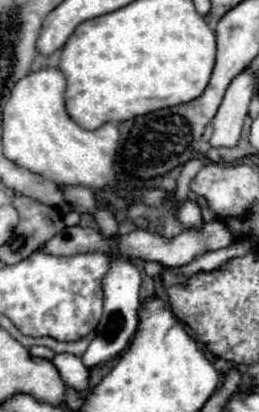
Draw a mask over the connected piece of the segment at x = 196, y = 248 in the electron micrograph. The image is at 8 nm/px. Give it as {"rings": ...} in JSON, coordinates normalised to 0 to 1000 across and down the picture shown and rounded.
{"rings":[[[842,534],[795,539],[772,558],[726,558],[726,563],[672,573],[672,578],[633,578],[633,573],[618,573],[602,563],[571,563],[571,558],[517,558],[502,568],[456,578],[456,602],[471,602],[471,612],[486,612],[486,621],[502,621],[502,626],[525,621],[548,631],[618,636],[633,646],[703,646],[703,641],[726,641],[749,626],[780,621],[788,612],[849,607],[888,592],[903,592],[903,578],[888,573],[888,563],[873,563],[873,549]]]}

